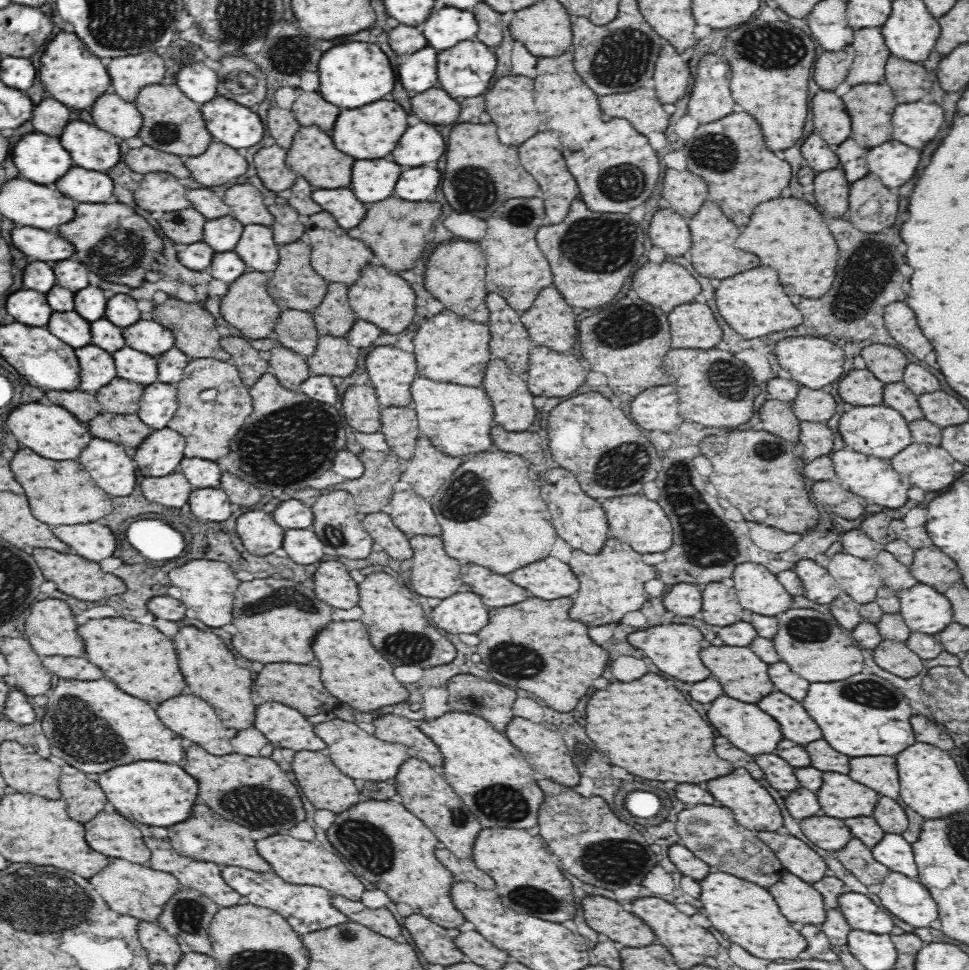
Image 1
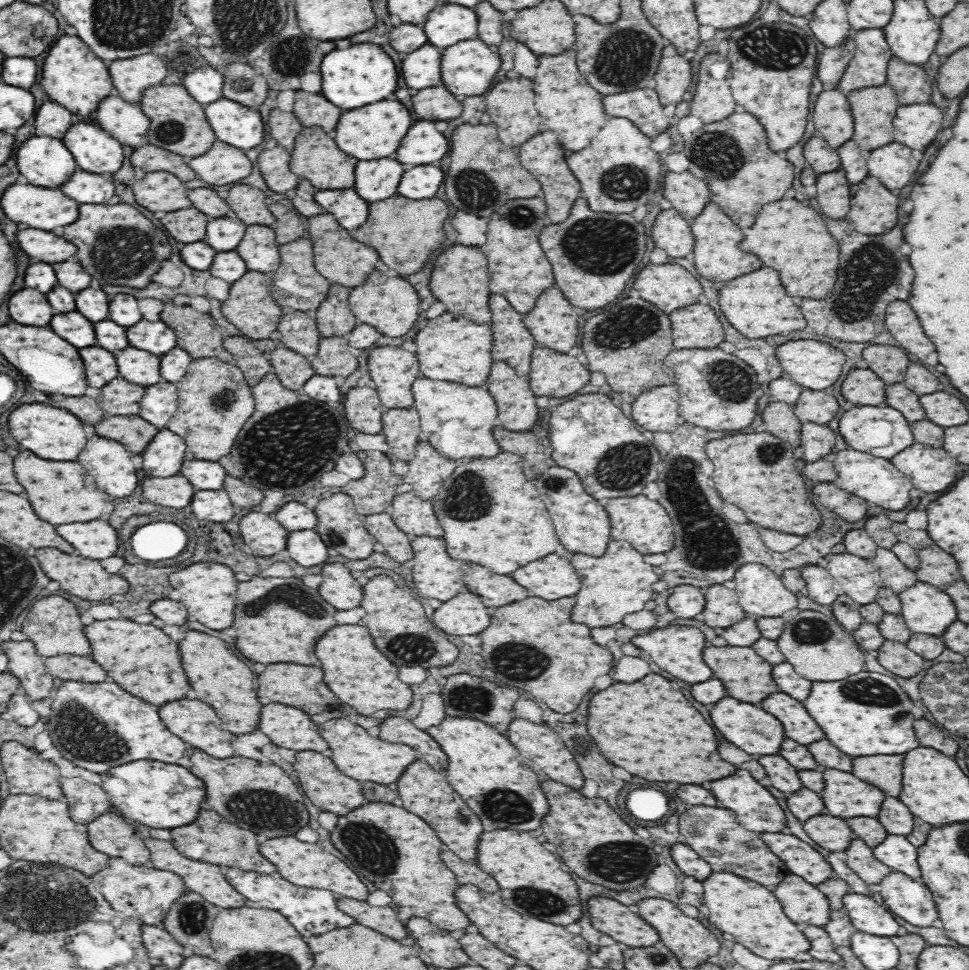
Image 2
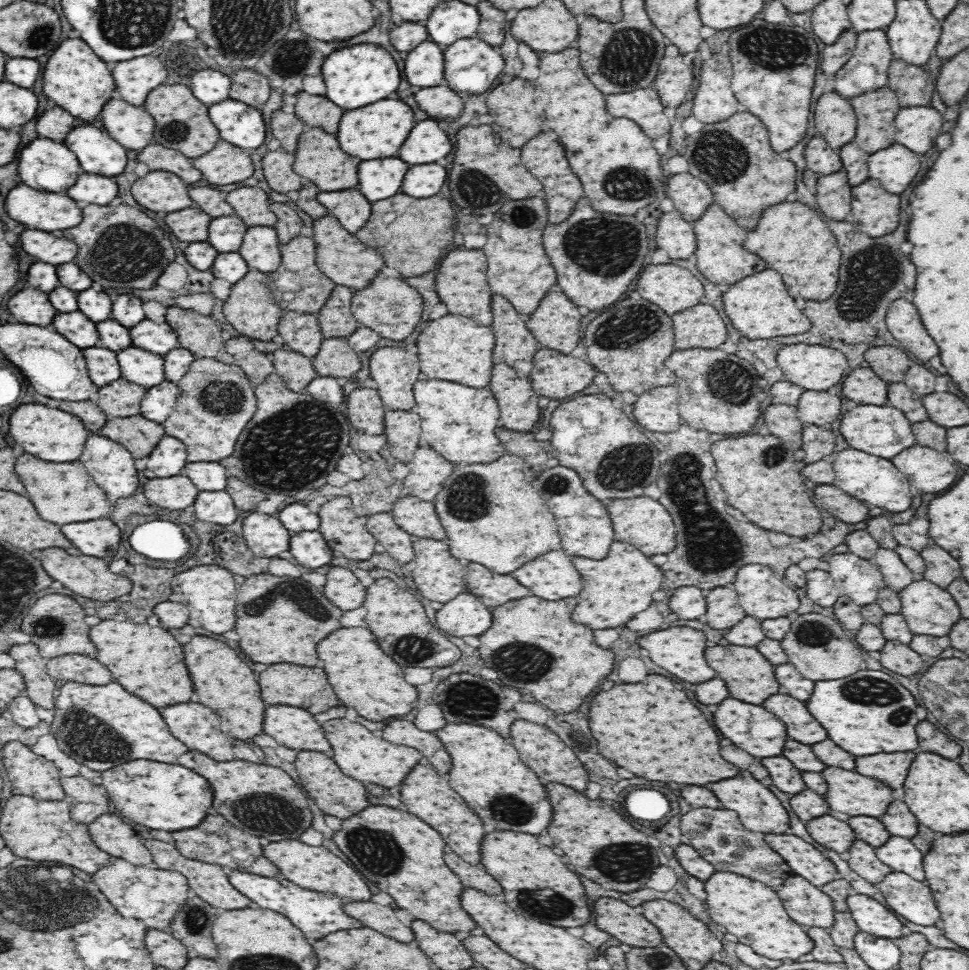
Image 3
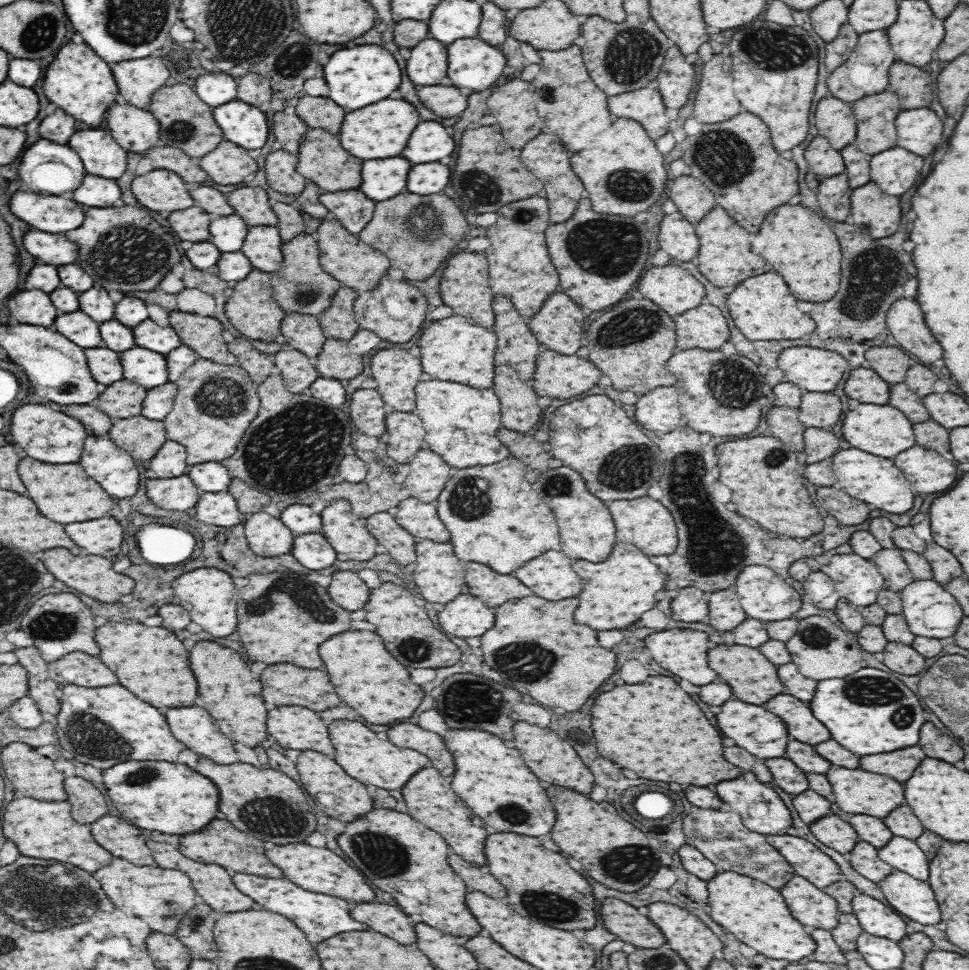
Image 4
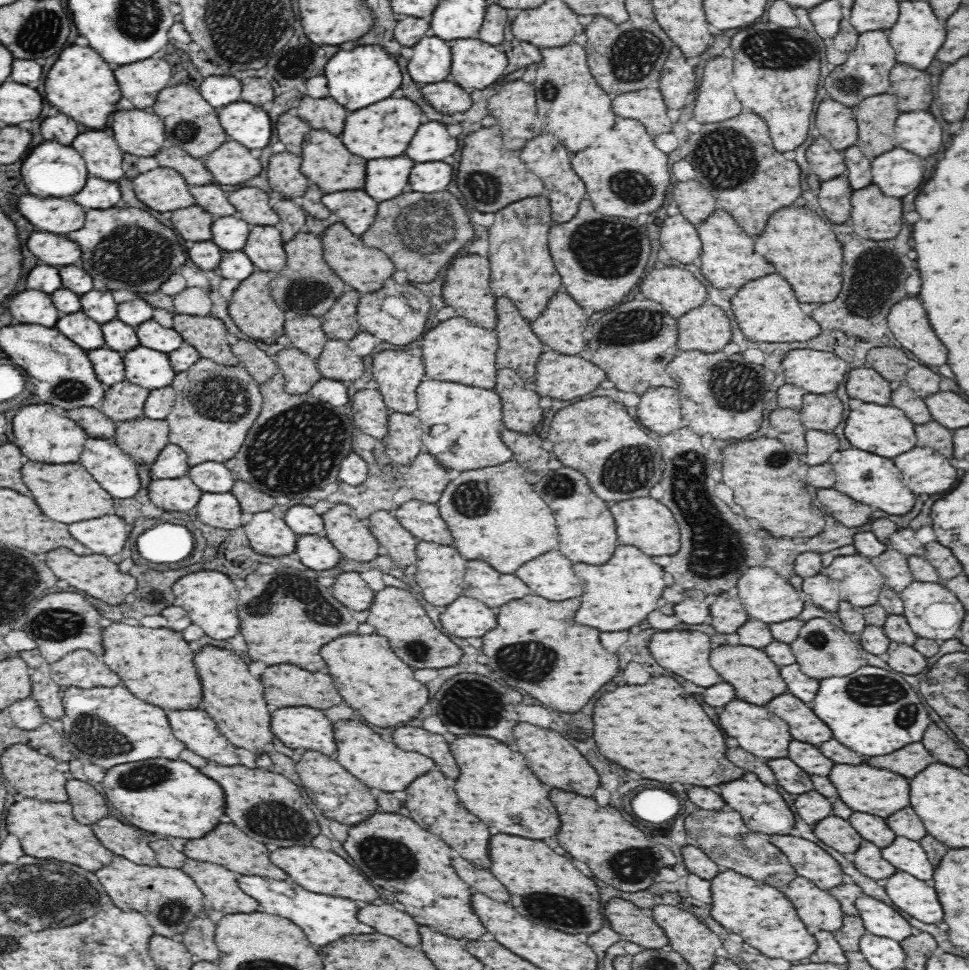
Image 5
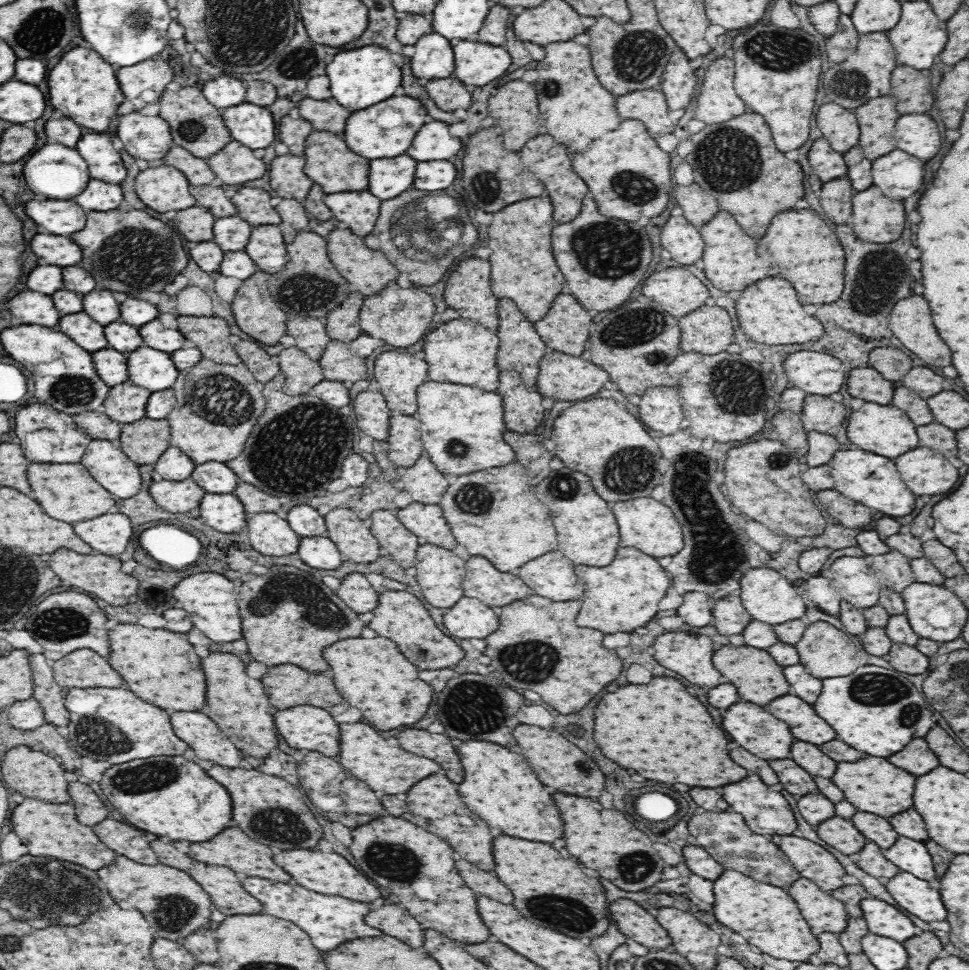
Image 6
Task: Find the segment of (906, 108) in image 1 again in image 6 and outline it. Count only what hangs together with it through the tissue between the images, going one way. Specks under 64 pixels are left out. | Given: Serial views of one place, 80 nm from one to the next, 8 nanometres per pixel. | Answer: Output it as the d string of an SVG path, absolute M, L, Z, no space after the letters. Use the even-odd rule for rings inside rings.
M926 114L900 116L894 130L894 138L898 148L924 160L936 156L942 144L938 124Z

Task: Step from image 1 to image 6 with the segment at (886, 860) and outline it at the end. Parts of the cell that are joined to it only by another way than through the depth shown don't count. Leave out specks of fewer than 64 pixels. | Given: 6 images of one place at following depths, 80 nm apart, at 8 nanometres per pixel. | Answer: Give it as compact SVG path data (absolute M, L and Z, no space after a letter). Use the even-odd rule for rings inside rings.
M898 836L896 842L883 851L886 859L922 880L930 880L937 876L932 857L923 841L912 840L906 836Z

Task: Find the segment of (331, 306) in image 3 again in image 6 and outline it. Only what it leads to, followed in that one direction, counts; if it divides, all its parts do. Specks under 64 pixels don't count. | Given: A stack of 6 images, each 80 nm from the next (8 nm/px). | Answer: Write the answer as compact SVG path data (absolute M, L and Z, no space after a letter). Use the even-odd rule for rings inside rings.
M353 290L338 306L334 306L326 314L326 333L331 340L350 343L363 333L357 318L364 298L365 295L361 292Z

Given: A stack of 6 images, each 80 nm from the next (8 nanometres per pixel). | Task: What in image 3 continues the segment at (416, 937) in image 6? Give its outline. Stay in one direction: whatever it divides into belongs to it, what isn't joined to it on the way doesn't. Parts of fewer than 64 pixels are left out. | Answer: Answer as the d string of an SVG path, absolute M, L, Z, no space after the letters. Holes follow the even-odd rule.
M345 900L342 908L348 916L360 920L364 926L374 928L398 942L414 940L414 934L408 926L404 926L390 906L380 906L374 902Z

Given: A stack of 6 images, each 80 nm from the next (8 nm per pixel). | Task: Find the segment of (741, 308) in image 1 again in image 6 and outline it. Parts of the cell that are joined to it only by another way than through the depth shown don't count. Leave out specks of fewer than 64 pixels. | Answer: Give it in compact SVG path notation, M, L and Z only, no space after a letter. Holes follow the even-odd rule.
M770 276L748 286L736 300L735 310L741 329L754 342L769 345L790 344L797 348L824 336L822 324L804 312L802 304L796 298L794 286L780 276Z

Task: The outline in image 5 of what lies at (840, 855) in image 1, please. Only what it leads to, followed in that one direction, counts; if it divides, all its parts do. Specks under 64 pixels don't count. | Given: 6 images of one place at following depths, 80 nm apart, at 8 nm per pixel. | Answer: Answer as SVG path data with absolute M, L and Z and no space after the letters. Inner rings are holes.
M863 840L856 848L856 852L853 853L854 861L852 864L868 878L881 881L896 874L897 868L884 860L881 855L881 848L870 841Z

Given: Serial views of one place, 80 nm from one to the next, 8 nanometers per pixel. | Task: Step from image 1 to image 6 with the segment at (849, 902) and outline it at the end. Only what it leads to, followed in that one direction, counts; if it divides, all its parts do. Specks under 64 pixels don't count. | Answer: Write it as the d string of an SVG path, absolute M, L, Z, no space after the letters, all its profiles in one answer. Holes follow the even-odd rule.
M874 897L860 900L860 908L870 933L885 936L901 943L916 936L916 925L901 908Z

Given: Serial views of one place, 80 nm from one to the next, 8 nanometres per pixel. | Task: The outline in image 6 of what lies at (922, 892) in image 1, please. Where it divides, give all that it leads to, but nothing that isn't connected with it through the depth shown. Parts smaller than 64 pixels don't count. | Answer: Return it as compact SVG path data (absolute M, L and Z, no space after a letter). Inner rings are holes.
M902 870L892 878L879 879L894 897L897 907L905 913L913 914L927 923L946 920L946 908L940 891L932 888L927 880Z

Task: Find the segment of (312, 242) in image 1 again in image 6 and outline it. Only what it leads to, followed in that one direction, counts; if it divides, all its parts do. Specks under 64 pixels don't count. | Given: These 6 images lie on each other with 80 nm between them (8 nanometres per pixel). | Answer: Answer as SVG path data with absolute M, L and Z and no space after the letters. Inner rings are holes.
M336 228L326 236L328 259L354 290L365 296L378 294L390 281L395 280L400 270L394 266L382 251L368 248L363 239L354 236L349 228Z

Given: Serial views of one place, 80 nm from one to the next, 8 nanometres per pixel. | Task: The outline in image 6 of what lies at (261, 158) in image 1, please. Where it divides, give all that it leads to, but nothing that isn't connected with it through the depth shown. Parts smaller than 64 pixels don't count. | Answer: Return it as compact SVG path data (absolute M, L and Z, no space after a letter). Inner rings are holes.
M286 154L276 156L270 164L270 186L283 199L304 200L312 180L304 174L304 158Z

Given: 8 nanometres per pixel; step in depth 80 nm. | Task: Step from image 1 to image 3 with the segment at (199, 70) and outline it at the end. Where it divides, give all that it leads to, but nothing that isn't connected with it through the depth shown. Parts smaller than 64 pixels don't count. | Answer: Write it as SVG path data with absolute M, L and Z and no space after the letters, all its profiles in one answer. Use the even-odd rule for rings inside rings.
M200 70L189 80L190 90L194 97L210 107L228 99L230 92L230 78L218 70Z

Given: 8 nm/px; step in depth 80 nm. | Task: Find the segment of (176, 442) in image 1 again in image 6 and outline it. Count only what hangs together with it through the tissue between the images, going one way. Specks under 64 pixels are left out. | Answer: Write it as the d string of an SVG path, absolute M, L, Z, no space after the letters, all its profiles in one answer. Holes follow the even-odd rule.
M169 445L153 463L153 475L156 480L184 480L191 476L195 464L192 459L178 447Z

